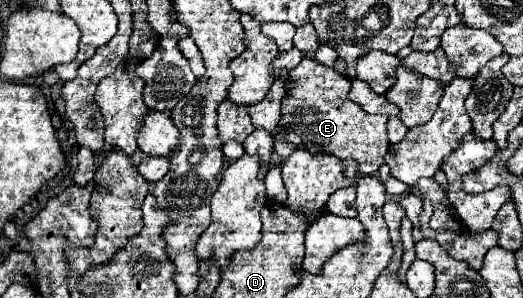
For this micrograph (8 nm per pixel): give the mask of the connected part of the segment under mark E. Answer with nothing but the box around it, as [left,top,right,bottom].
[280,57,390,174]

